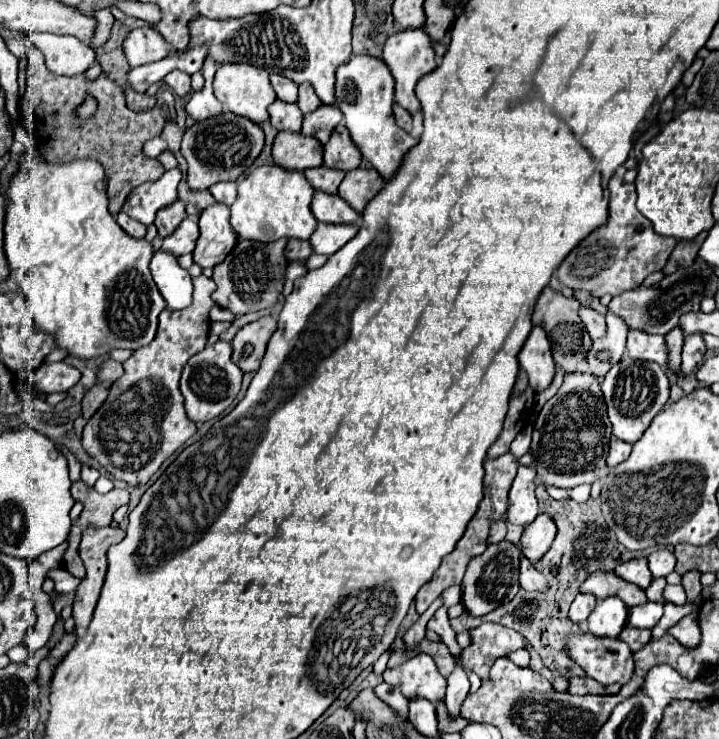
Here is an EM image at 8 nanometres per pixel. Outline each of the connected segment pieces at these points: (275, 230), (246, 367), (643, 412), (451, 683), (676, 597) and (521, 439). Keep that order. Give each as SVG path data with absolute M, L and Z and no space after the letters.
M276 164L254 168L240 184L238 198L232 204L230 224L240 238L256 242L274 242L278 238L308 240L316 230L316 218L310 212L310 200L314 192L308 188L308 180L298 170L284 170Z
M264 316L256 322L242 326L232 340L234 346L232 362L244 372L256 372L274 330L276 330L276 320L272 316Z
M624 354L620 364L608 372L602 380L602 394L608 406L608 418L612 422L612 434L628 444L634 444L640 440L644 430L650 426L652 418L664 408L670 396L668 376L662 366L656 362L644 362L644 360L632 360Z
M460 664L450 672L450 676L446 680L448 680L448 688L446 688L446 698L444 700L446 700L446 706L448 706L448 714L452 718L456 718L458 712L460 712L460 704L464 702L468 690L470 690L470 682L468 682L466 672Z
M678 584L678 586L666 586L664 588L664 600L672 602L672 604L686 604L686 594L684 594L684 588Z
M526 426L526 428L514 438L514 442L512 442L512 446L510 446L510 452L512 452L516 458L520 458L522 454L526 454L526 452L530 450L530 436L532 436L532 426Z

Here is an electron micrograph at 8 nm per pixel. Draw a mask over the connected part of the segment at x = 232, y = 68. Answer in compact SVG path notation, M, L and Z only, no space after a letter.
M222 64L214 76L214 94L232 114L244 116L256 124L268 120L268 106L276 100L276 94L268 80L268 72L252 64Z

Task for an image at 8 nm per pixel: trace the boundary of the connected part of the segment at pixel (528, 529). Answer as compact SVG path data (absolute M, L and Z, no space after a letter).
M538 514L534 522L524 526L524 532L520 536L520 548L522 556L526 556L530 562L538 562L544 552L548 552L552 540L556 536L556 524L548 514Z

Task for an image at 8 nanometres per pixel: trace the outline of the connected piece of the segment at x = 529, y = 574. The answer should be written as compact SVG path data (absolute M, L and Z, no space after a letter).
M526 558L520 562L520 586L528 592L546 592L550 586L542 572L538 572Z

